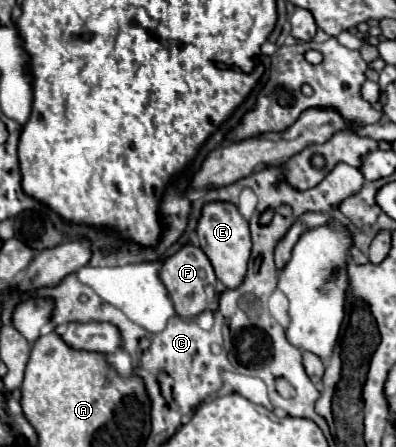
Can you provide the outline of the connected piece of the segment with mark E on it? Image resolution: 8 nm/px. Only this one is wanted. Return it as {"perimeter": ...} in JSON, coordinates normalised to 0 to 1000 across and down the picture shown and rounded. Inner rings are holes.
{"perimeter":[[[535,450],[510,463],[505,490],[495,508],[503,530],[505,553],[530,579],[545,620],[576,642],[591,647],[616,629],[621,597],[626,597],[626,575],[634,570],[634,526],[629,499],[606,481],[601,463],[591,454],[571,450]]]}

